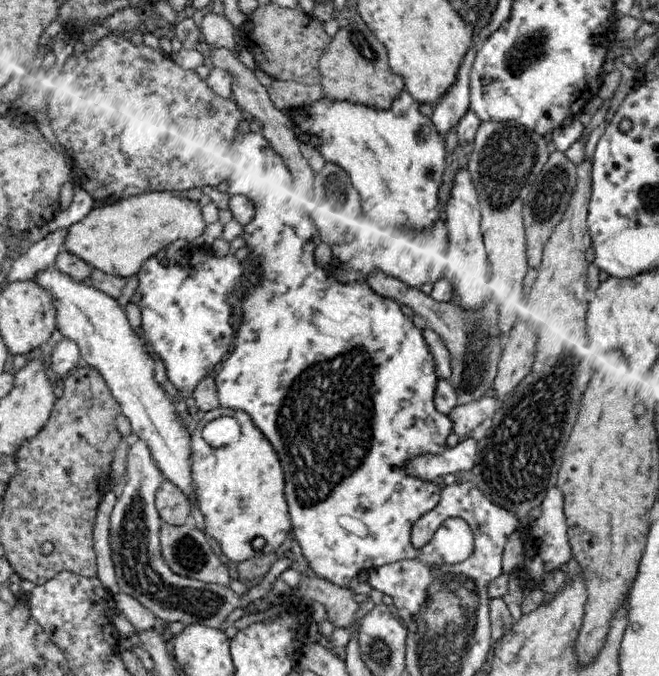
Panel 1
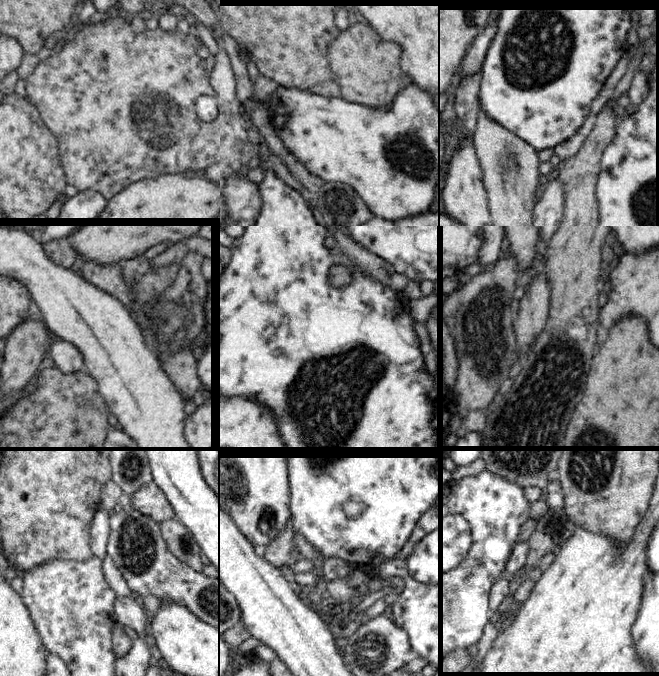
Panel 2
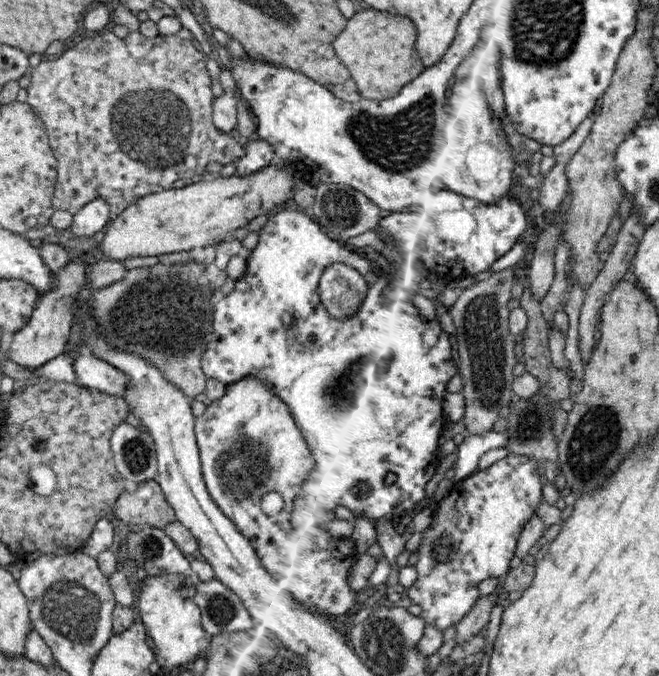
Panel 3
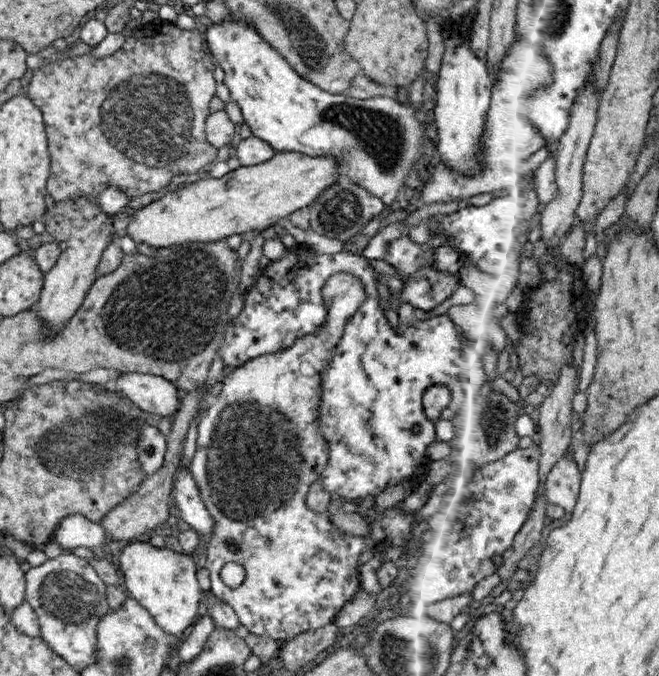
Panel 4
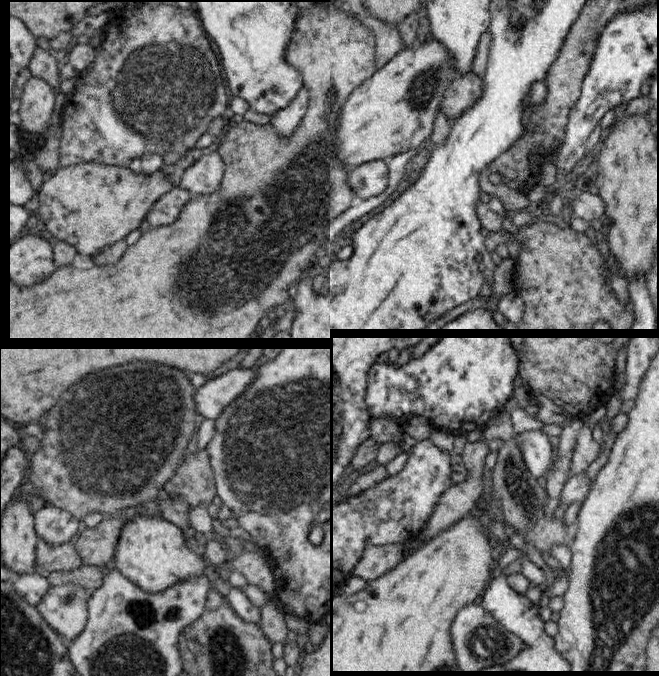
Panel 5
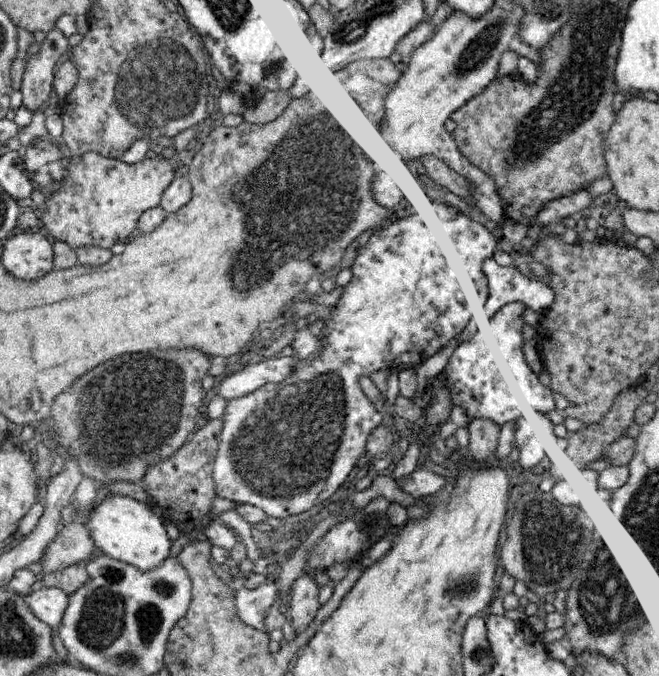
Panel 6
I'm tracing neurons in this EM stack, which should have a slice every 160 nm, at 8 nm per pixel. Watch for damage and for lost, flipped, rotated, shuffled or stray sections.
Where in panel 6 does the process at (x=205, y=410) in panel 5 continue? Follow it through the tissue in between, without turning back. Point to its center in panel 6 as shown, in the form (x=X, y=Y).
(x=243, y=382)

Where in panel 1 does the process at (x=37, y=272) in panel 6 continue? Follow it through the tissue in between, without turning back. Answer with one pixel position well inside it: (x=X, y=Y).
(x=24, y=314)

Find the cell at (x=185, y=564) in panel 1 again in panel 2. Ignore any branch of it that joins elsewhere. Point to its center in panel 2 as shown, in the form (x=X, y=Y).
(x=178, y=539)

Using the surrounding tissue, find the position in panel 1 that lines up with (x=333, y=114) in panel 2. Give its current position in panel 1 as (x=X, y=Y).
(x=331, y=107)

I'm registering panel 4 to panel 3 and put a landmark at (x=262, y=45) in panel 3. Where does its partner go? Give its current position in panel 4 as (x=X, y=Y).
(x=263, y=46)

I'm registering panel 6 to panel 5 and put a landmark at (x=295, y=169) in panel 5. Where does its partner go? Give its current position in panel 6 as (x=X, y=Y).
(x=272, y=177)

